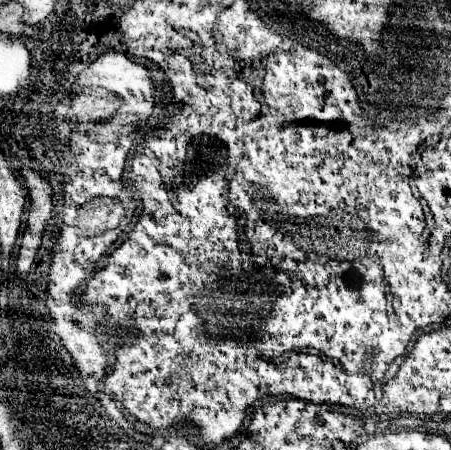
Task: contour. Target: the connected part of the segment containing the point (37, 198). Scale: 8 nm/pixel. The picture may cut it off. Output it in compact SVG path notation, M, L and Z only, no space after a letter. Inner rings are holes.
M24 168L22 176L28 184L30 190L30 208L28 208L28 222L26 222L26 232L22 236L22 244L20 244L20 252L17 257L16 273L18 276L28 274L30 266L34 264L36 258L36 248L40 248L44 230L48 220L52 218L52 186L50 182L40 176L34 170Z

